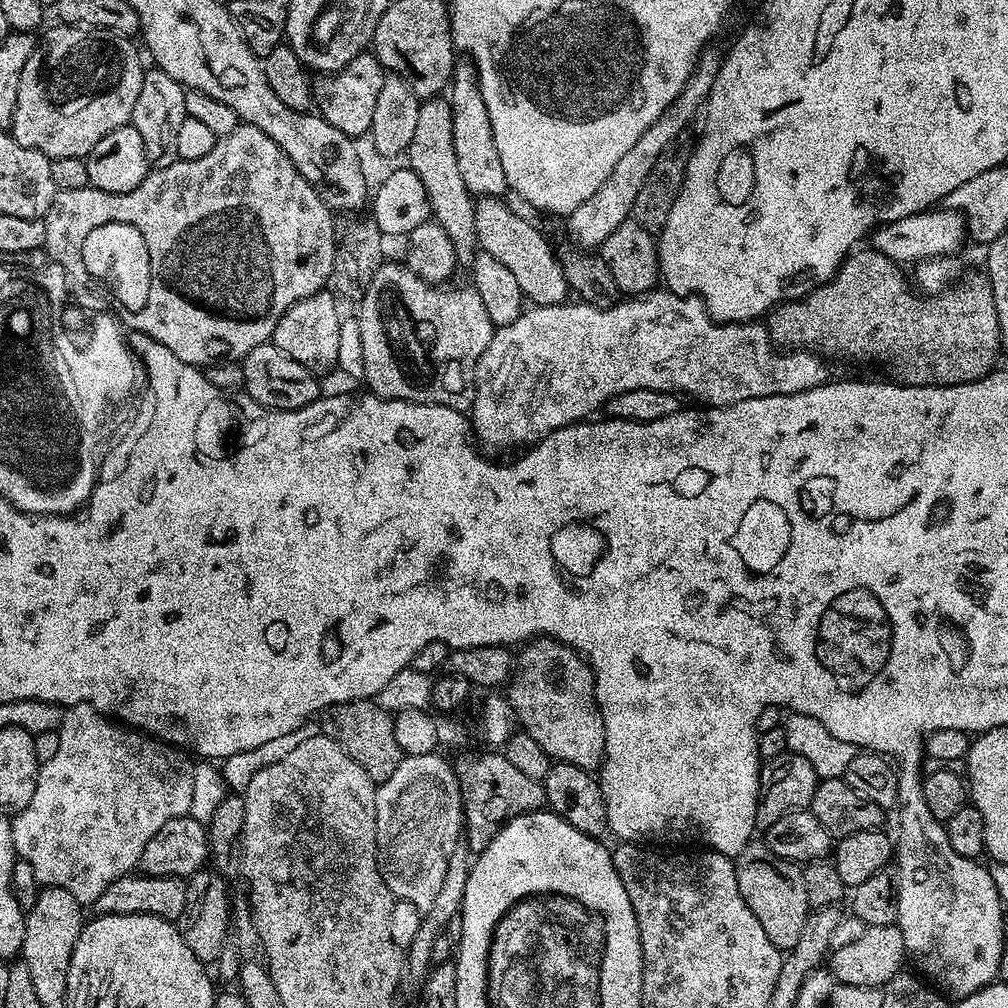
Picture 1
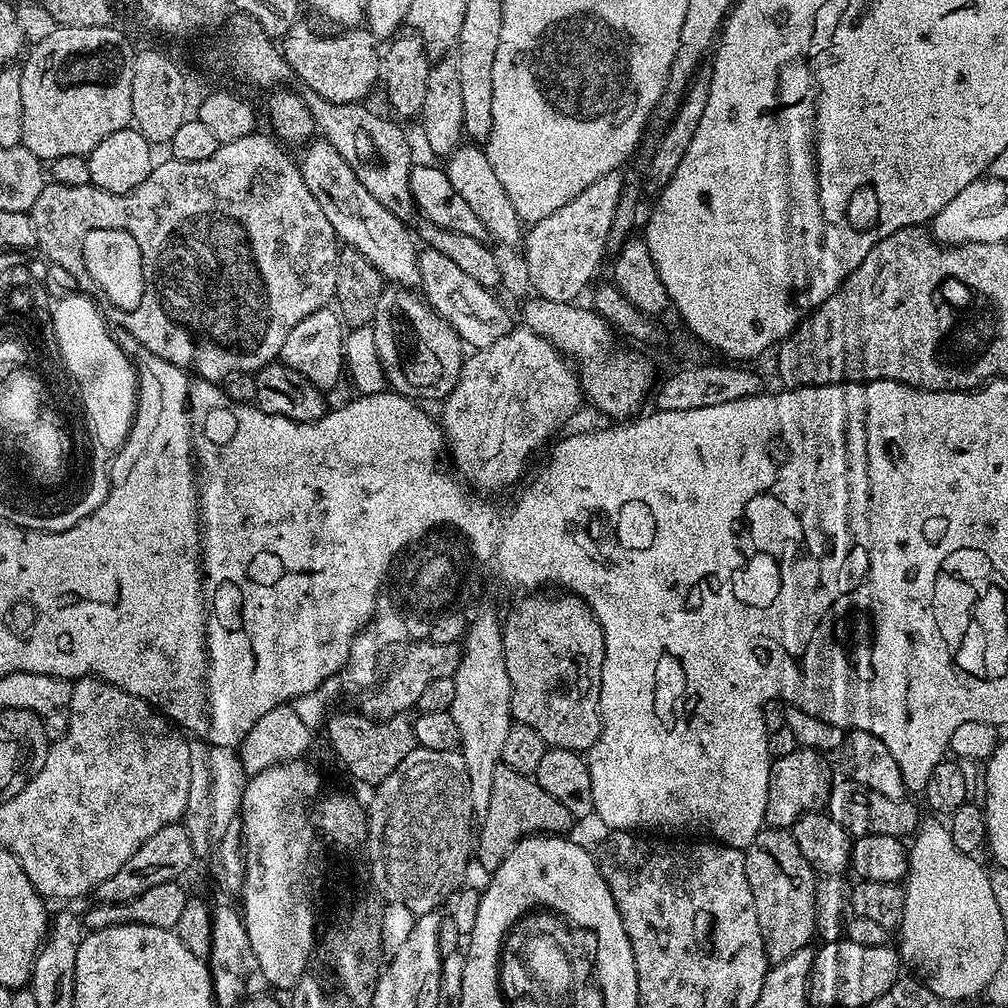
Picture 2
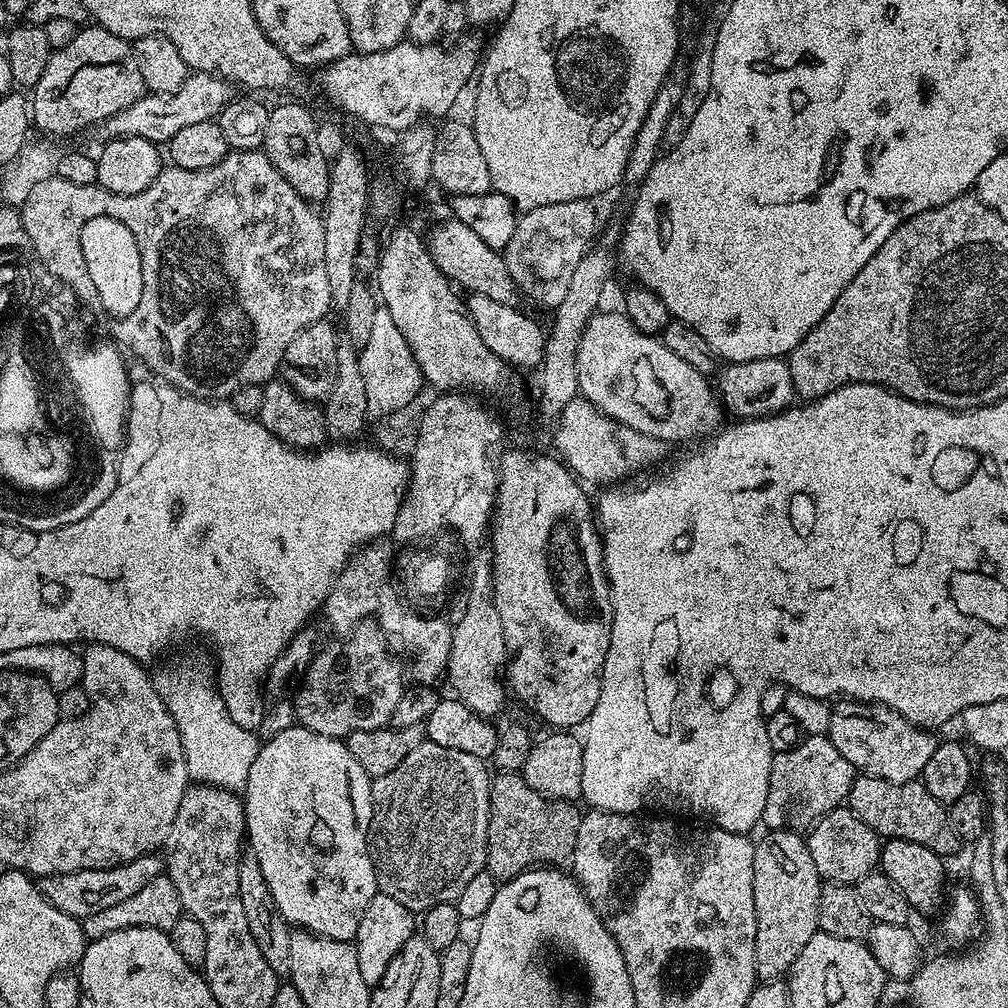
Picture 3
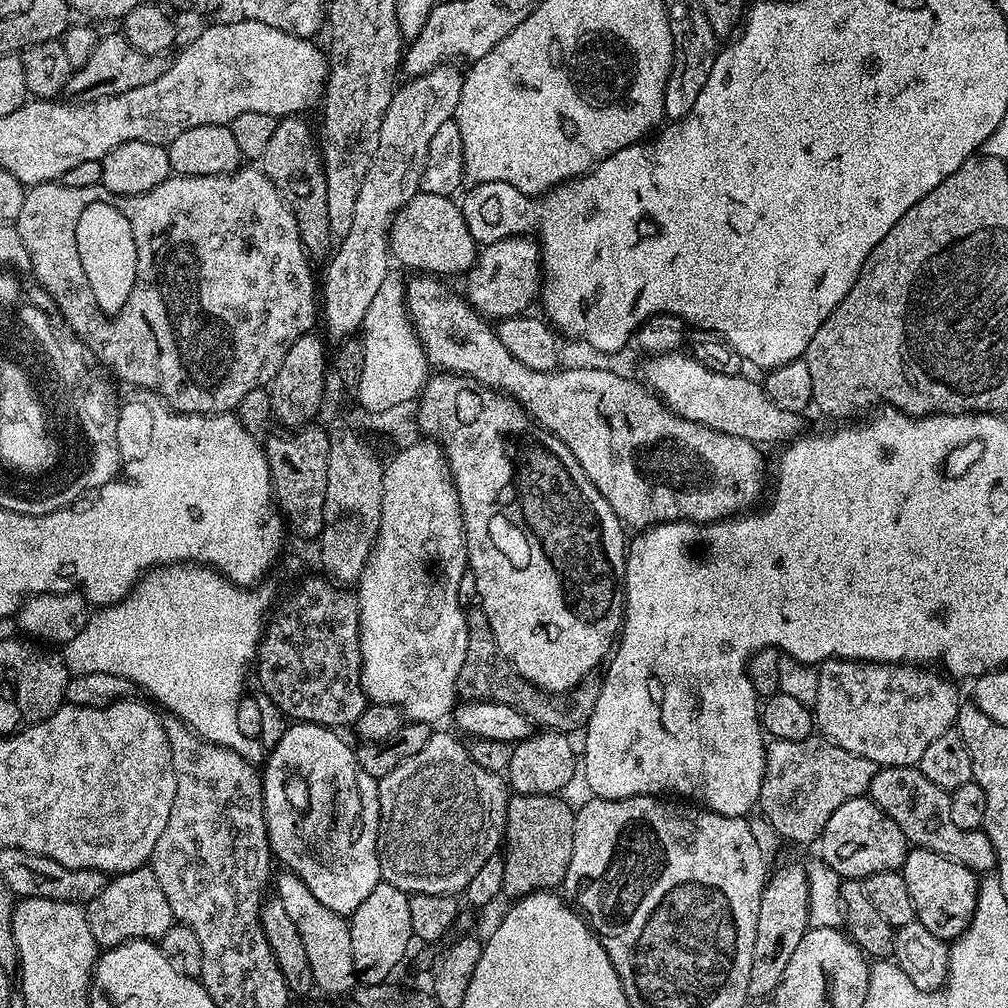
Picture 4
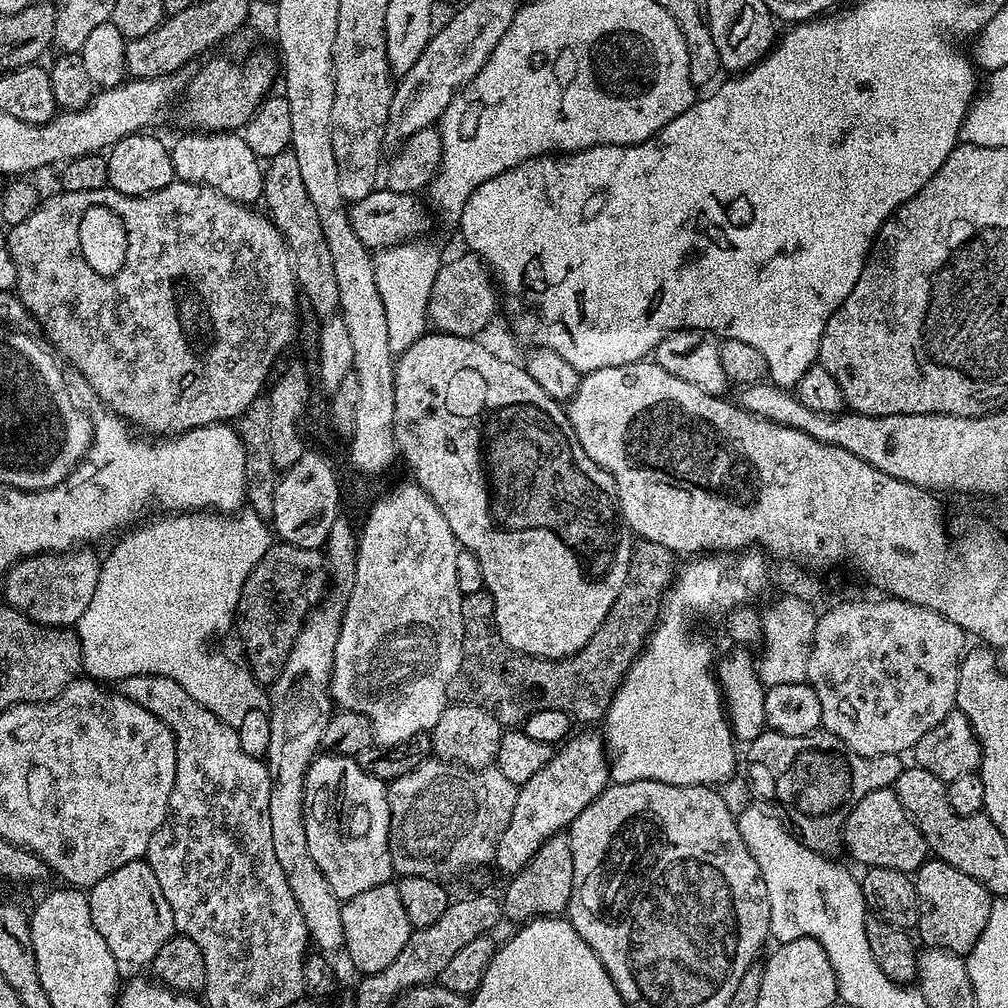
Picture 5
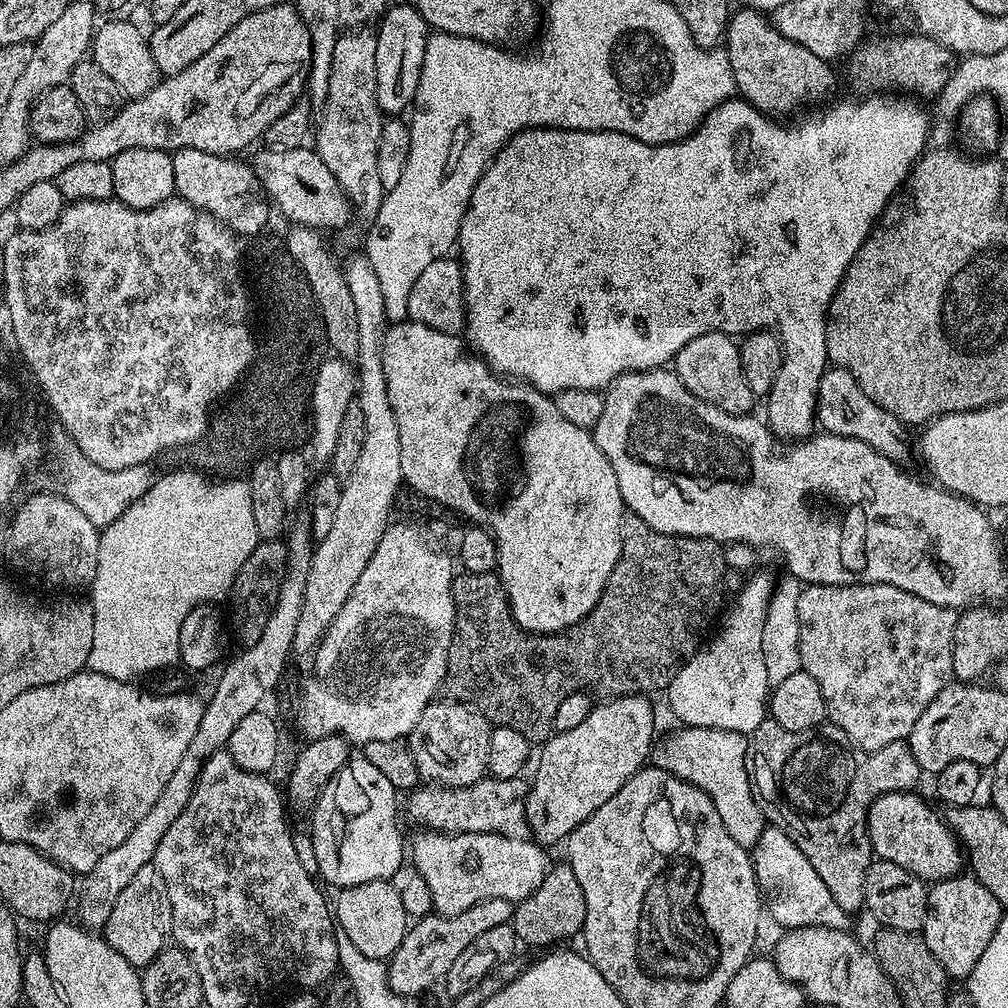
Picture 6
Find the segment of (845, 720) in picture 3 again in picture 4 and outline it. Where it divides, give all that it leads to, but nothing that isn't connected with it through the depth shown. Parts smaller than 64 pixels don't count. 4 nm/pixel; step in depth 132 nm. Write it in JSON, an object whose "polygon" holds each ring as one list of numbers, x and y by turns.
{"polygon":[[825,660,818,668,818,698,814,705,814,724,819,735,823,739,829,740,831,744,837,744,842,750,846,750,850,754,858,754,881,768,893,768,894,766,911,768,919,765,922,753,926,751,926,746,930,746,930,742,934,742,938,738,942,738,942,734,953,731,956,716,962,707,960,692,955,688,957,685,947,675,935,676,932,672,935,671,925,670,914,664,870,664,859,660]]}

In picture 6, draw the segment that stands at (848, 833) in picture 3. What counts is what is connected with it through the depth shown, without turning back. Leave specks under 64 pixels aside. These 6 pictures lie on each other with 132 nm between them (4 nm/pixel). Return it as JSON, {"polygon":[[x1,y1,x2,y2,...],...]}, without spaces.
{"polygon":[[919,791,891,792,880,796,868,810,868,837,875,859,894,862,920,880,935,882,961,875,966,864,961,841,947,823,919,796]]}

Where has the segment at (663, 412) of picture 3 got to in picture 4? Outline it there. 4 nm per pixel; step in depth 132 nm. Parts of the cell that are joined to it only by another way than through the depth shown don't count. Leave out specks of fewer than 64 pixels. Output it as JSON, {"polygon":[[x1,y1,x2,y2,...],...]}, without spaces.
{"polygon":[[680,350,645,361,643,383,663,400,671,412,690,422,710,426,722,434,749,440,757,446,791,442,805,431,805,417,801,413,778,406,764,392,763,383,756,381,755,384,747,380,747,375,714,374,714,370,702,366]]}

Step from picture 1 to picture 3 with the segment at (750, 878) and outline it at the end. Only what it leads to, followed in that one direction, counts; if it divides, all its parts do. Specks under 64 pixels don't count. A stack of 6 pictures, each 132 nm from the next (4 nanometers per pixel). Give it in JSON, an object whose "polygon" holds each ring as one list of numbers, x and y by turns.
{"polygon":[[778,828,763,833,754,850,754,914,756,937,754,958,757,981,767,982,787,977,794,958,802,954,806,942,819,929,818,898,821,878,810,858,807,839,799,831]]}

